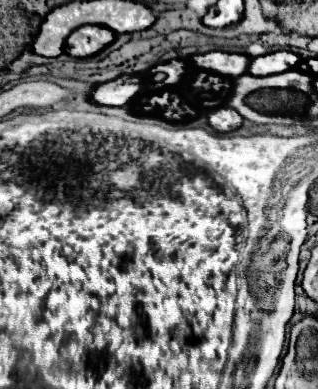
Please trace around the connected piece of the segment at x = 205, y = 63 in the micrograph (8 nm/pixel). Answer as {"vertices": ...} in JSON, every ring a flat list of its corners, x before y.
{"vertices":[[213,50,213,52,191,58,191,64,195,68,215,72,215,74,221,74,227,78,237,78,237,76,245,74,249,62,251,62,251,56,247,56,247,54,221,52,221,50]]}

